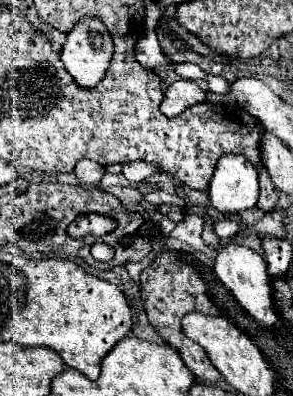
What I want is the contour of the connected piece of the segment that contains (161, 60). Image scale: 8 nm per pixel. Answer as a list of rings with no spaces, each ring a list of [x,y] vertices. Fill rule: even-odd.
[[[145,29],[143,35],[135,43],[135,57],[145,69],[159,69],[161,65],[171,65],[171,59],[163,53],[155,29]]]

